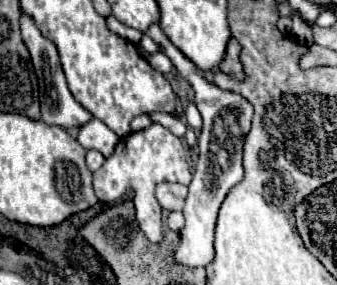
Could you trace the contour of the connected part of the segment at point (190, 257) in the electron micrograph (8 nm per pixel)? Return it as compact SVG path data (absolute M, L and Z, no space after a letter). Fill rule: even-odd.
M115 16L107 18L107 26L113 32L125 40L137 44L142 36L151 36L157 46L161 48L163 54L167 54L173 62L173 66L179 70L179 74L191 82L195 90L195 106L199 108L203 116L203 130L199 136L199 160L197 168L193 174L193 180L189 184L189 196L183 206L183 216L185 216L185 226L179 232L179 246L173 252L175 264L187 266L187 268L199 268L207 266L215 258L213 250L213 232L215 232L215 222L217 222L217 212L227 196L227 192L243 180L243 166L241 166L241 154L243 154L243 140L251 128L251 118L253 118L253 106L243 98L233 92L221 92L215 84L209 84L201 72L195 68L195 64L185 58L173 44L171 40L163 34L159 24L151 24L147 32L141 32L134 28L129 28L121 24Z

